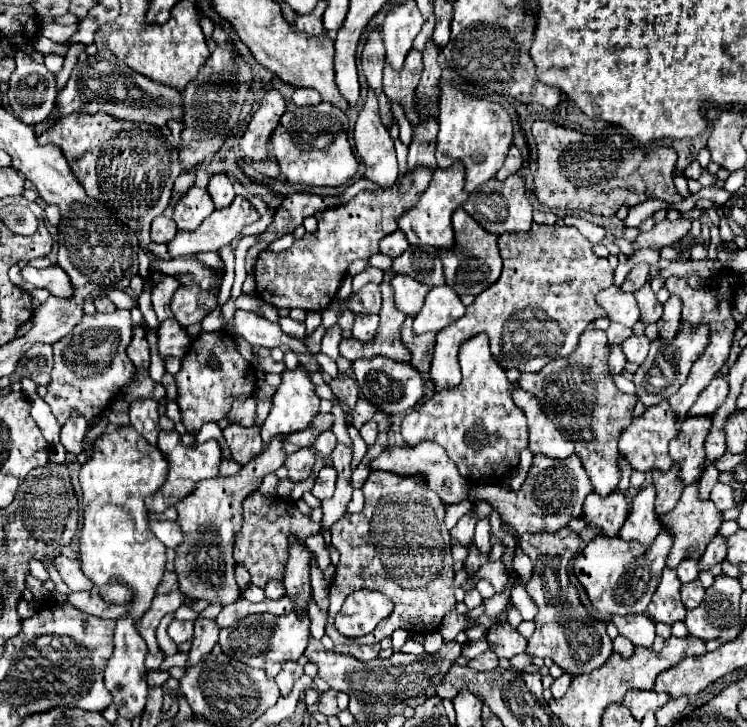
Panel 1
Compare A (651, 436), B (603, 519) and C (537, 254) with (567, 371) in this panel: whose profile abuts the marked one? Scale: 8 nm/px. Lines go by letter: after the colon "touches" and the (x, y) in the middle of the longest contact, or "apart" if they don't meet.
A: touches (620, 435)
B: touches (603, 495)
C: touches (560, 357)

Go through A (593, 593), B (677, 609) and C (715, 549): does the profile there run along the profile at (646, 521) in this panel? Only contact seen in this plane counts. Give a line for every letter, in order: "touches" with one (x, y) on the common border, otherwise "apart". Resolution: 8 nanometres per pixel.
A: touches (638, 541)
B: apart
C: apart

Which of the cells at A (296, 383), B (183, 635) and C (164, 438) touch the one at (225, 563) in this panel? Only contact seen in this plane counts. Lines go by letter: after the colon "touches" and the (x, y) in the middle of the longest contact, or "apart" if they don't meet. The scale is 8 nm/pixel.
A: touches (273, 439)
B: apart
C: touches (195, 488)

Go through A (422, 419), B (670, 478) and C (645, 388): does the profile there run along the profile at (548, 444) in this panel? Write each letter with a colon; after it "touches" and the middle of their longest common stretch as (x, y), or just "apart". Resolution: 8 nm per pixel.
A: touches (523, 413)
B: apart
C: apart

